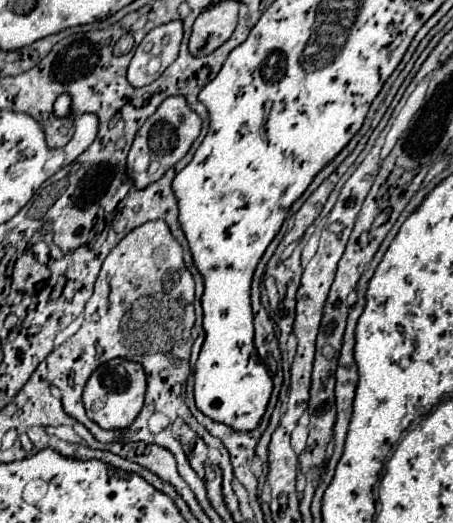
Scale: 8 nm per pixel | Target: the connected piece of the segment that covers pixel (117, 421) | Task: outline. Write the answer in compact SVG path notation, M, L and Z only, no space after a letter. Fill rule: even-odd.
M114 358L98 366L84 386L84 406L90 420L94 420L104 430L122 430L134 422L138 416L146 392L146 374L138 362L124 358Z

